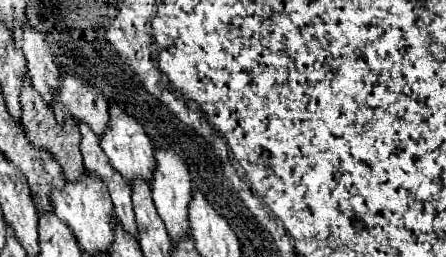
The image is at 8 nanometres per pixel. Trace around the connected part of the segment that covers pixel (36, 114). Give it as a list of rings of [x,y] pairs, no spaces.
[[[24,76],[24,88],[20,92],[20,104],[22,104],[22,126],[26,130],[28,140],[32,144],[36,144],[38,148],[50,150],[54,154],[54,158],[60,162],[60,166],[64,170],[64,176],[68,180],[78,180],[80,174],[84,172],[82,154],[78,150],[78,144],[80,144],[78,124],[74,120],[64,120],[64,124],[58,124],[52,108],[48,104],[44,104],[42,96],[38,96],[38,92],[32,88],[32,82],[28,80],[28,76]]]

